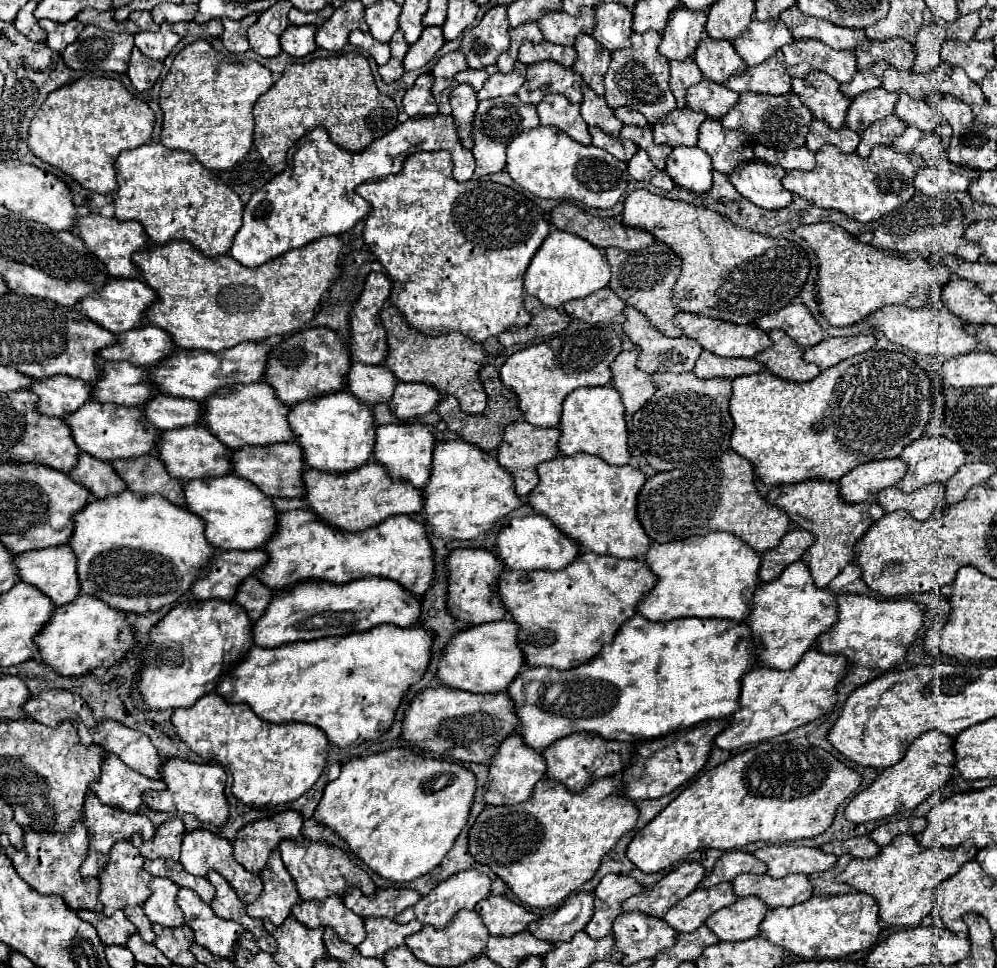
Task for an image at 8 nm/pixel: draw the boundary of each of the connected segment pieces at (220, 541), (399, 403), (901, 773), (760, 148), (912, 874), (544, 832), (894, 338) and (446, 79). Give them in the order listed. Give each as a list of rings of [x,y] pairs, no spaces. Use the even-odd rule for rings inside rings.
[[[237,474],[185,482],[185,498],[187,508],[205,520],[205,536],[219,550],[257,550],[277,532],[277,508],[273,500]]]
[[[399,382],[395,388],[395,394],[389,402],[389,410],[399,420],[413,420],[413,418],[419,418],[419,416],[435,410],[439,400],[441,400],[441,392],[437,388],[433,388],[431,384]]]
[[[931,730],[921,734],[915,742],[911,742],[905,758],[895,766],[883,770],[877,780],[863,792],[859,792],[847,806],[845,816],[855,824],[873,822],[881,818],[889,818],[899,810],[917,808],[927,796],[937,792],[945,782],[951,780],[955,772],[955,754],[953,754],[953,736],[945,732]]]
[[[763,144],[755,146],[755,158],[769,162],[769,164],[779,164],[785,170],[813,170],[815,166],[815,154],[807,146],[797,146],[789,150],[773,150]]]
[[[899,834],[875,858],[851,860],[837,876],[837,882],[873,896],[879,904],[879,918],[889,926],[919,926],[935,906],[935,888],[977,854],[975,842],[965,840],[957,848],[921,848],[909,834]]]
[[[609,776],[595,780],[583,792],[573,794],[561,782],[543,778],[533,798],[515,806],[487,806],[469,832],[469,854],[483,866],[489,866],[511,890],[513,894],[531,908],[549,908],[563,902],[569,894],[589,882],[603,856],[615,848],[619,838],[635,828],[639,810],[631,798],[621,796],[621,778]]]
[[[885,306],[881,310],[877,310],[875,314],[869,316],[869,322],[887,336],[887,340],[909,348],[917,354],[925,354],[925,356],[959,356],[959,354],[967,354],[973,352],[975,346],[979,344],[975,336],[971,336],[965,330],[965,322],[961,318],[957,318],[957,314],[953,314],[947,306],[923,306],[923,308],[907,308],[907,306]]]
[[[457,50],[457,52],[449,52],[445,56],[439,58],[439,62],[435,64],[433,68],[433,78],[435,78],[435,84],[433,84],[433,94],[439,94],[443,92],[445,88],[449,88],[453,76],[461,70],[467,68],[467,62],[465,62],[465,56]]]

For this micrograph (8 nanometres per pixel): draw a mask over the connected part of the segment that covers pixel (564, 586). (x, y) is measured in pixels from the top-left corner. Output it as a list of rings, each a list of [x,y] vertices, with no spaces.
[[[583,552],[573,564],[557,572],[505,570],[499,578],[499,592],[507,614],[521,626],[519,642],[527,666],[571,670],[589,662],[615,638],[655,584],[657,576],[643,560],[619,560]]]

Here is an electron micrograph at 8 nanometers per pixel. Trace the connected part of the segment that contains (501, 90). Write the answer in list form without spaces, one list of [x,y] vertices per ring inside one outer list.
[[[515,62],[515,70],[511,74],[493,74],[483,88],[477,92],[479,100],[487,100],[487,98],[497,98],[497,96],[507,96],[507,94],[517,94],[517,90],[523,86],[525,82],[525,64],[523,62]]]

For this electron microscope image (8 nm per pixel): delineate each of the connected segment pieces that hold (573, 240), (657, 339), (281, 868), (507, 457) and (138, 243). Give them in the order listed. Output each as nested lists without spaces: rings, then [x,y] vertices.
[[[551,228],[549,236],[533,256],[527,274],[525,274],[525,294],[537,296],[545,306],[559,308],[569,300],[585,298],[601,288],[605,288],[611,280],[609,262],[605,258],[605,250],[593,246],[577,234],[563,232]]]
[[[633,306],[625,308],[625,316],[627,316],[627,320],[623,324],[623,330],[629,336],[629,340],[635,342],[637,348],[641,350],[639,362],[637,362],[637,366],[641,370],[645,370],[649,374],[655,374],[655,372],[689,372],[689,370],[693,370],[697,358],[703,352],[701,344],[697,344],[697,342],[693,342],[693,338],[685,338],[685,336],[669,338],[665,334],[659,334],[659,330],[651,326],[649,318],[645,318],[645,314],[635,310]]]
[[[279,850],[269,856],[265,870],[261,870],[263,892],[251,904],[247,904],[247,914],[253,918],[269,918],[275,926],[281,926],[285,918],[291,914],[291,908],[301,902],[297,886],[289,872],[285,872],[285,864],[281,862]]]
[[[525,420],[513,422],[507,426],[505,438],[497,450],[497,460],[501,466],[505,466],[513,474],[515,490],[519,496],[527,496],[537,486],[539,476],[537,476],[535,468],[541,462],[547,462],[547,460],[553,460],[555,456],[559,456],[559,446],[557,446],[559,434],[561,434],[561,430],[557,430],[557,428],[537,428]]]
[[[89,214],[85,218],[79,218],[75,228],[79,230],[79,236],[85,242],[85,246],[99,260],[105,262],[111,276],[115,276],[115,278],[137,278],[139,276],[139,270],[133,264],[131,256],[149,246],[149,238],[147,238],[147,234],[145,234],[145,230],[139,222],[135,222],[135,220],[123,222],[123,220],[117,220],[117,218],[105,218],[101,214]]]

